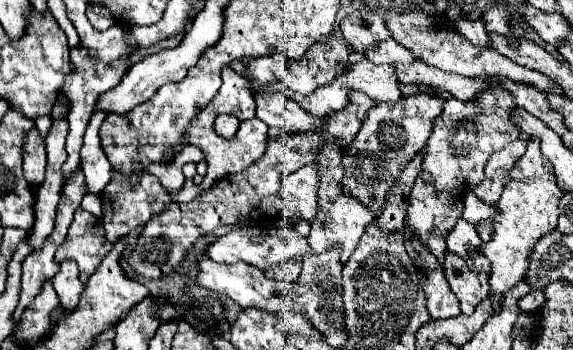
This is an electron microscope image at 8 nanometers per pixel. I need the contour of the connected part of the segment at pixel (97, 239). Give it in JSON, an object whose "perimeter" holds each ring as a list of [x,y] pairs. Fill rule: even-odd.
{"perimeter":[[[78,209],[68,237],[56,251],[56,261],[60,263],[62,259],[74,259],[80,269],[80,279],[86,283],[110,249],[112,243],[104,237],[102,221],[92,213]]]}

